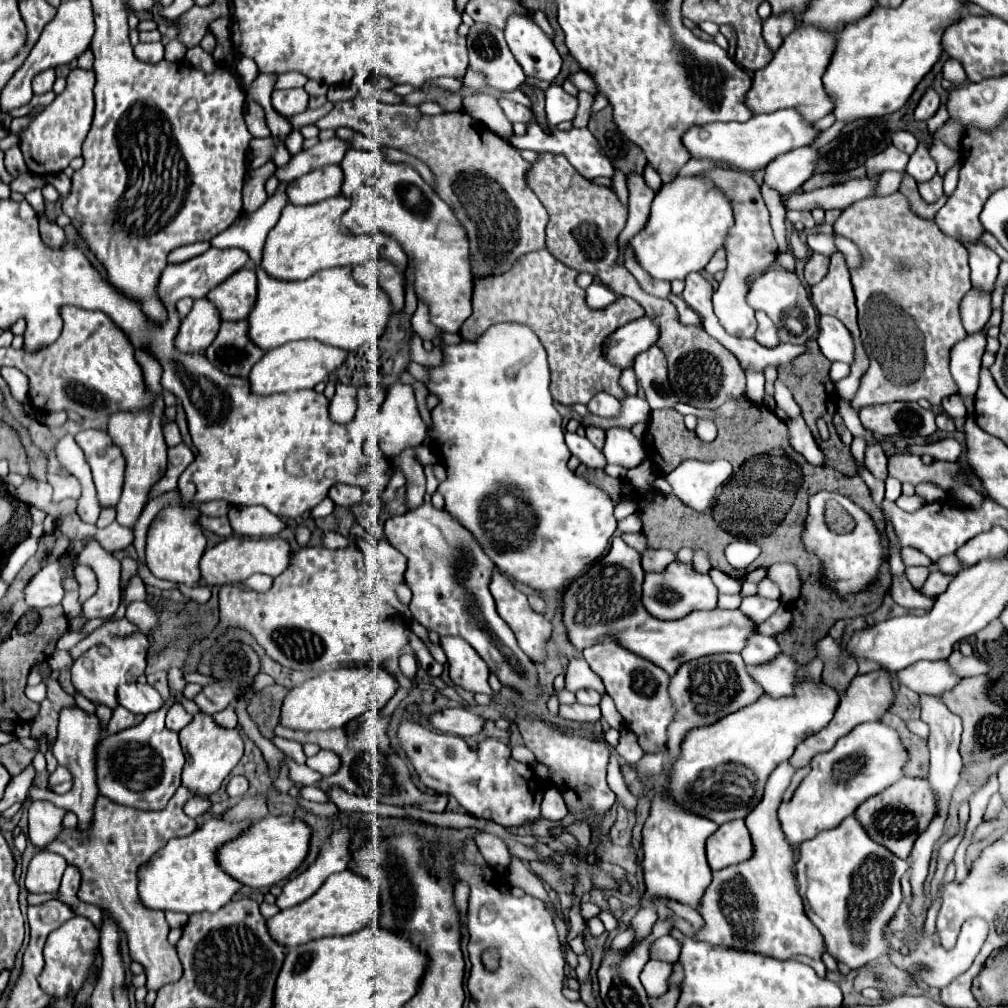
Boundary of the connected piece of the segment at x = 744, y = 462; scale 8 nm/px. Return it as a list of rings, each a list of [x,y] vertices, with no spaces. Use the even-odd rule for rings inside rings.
[[[814,339],[808,341],[808,353],[796,357],[796,361],[788,363],[786,367],[778,369],[778,377],[786,383],[786,387],[792,391],[794,401],[802,409],[802,417],[812,429],[812,435],[822,449],[826,457],[826,467],[814,467],[810,465],[808,469],[798,469],[796,463],[796,451],[790,447],[786,439],[786,427],[778,423],[778,417],[770,411],[764,409],[764,405],[754,403],[748,411],[746,421],[726,425],[718,423],[718,437],[712,443],[704,443],[696,437],[694,431],[688,431],[684,425],[684,417],[676,413],[674,409],[656,409],[650,415],[650,425],[644,433],[644,449],[648,453],[648,459],[656,465],[660,473],[672,471],[680,461],[684,459],[700,459],[700,461],[712,461],[712,459],[728,459],[734,467],[734,475],[730,481],[722,487],[720,491],[720,501],[714,503],[710,509],[710,521],[704,521],[704,517],[692,517],[700,513],[692,513],[686,505],[682,505],[674,497],[664,497],[664,495],[634,495],[634,491],[628,491],[628,483],[624,479],[610,477],[604,469],[590,469],[586,465],[580,465],[576,469],[578,475],[588,477],[592,483],[596,483],[600,489],[604,489],[614,503],[622,501],[634,501],[636,503],[636,515],[642,521],[642,533],[648,539],[648,549],[670,549],[678,553],[682,547],[688,547],[692,551],[704,551],[712,563],[712,567],[734,575],[742,577],[744,573],[758,569],[758,567],[770,567],[774,563],[794,563],[800,573],[802,581],[802,591],[800,597],[790,605],[792,613],[792,625],[788,631],[782,631],[776,635],[780,639],[784,633],[788,633],[792,639],[802,639],[812,637],[814,641],[826,637],[826,631],[844,617],[858,617],[858,615],[868,615],[876,607],[880,607],[884,593],[890,589],[890,567],[889,563],[884,563],[880,567],[878,579],[864,593],[856,593],[852,597],[846,597],[844,601],[836,595],[826,591],[818,577],[820,577],[820,561],[816,557],[808,557],[804,553],[804,547],[800,545],[800,533],[802,533],[802,513],[808,509],[808,497],[816,491],[832,491],[832,485],[836,485],[838,493],[844,493],[852,497],[856,505],[866,509],[870,517],[876,521],[876,526],[882,535],[884,547],[887,547],[888,540],[885,536],[885,520],[880,507],[872,501],[870,491],[866,483],[858,477],[858,465],[856,459],[850,451],[848,445],[844,445],[832,425],[832,415],[836,413],[836,403],[838,395],[834,389],[834,383],[828,377],[830,371],[830,361],[820,353],[818,343]],[[822,417],[828,423],[830,429],[830,439],[822,441],[816,431],[816,419]],[[732,541],[752,541],[762,549],[760,559],[756,559],[752,565],[746,569],[734,569],[726,559],[724,559],[724,549]]]

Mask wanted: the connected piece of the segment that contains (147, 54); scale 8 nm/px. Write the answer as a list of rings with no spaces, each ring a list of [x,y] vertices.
[[[138,43],[134,47],[134,57],[138,57],[142,63],[156,63],[164,57],[164,45],[162,43]]]

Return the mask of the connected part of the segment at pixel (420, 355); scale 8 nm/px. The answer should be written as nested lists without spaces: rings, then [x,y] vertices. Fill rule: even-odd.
[[[416,333],[412,335],[412,341],[410,341],[410,359],[416,361],[416,363],[420,363],[420,365],[438,365],[440,363],[440,361],[432,361],[428,357],[428,353],[422,347],[422,339]]]

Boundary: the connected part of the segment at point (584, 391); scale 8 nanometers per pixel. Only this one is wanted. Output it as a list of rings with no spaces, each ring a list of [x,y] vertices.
[[[542,249],[542,251],[532,251],[528,255],[522,255],[512,265],[512,269],[508,269],[502,275],[476,277],[474,279],[474,297],[472,297],[474,313],[462,325],[460,335],[464,339],[476,339],[490,325],[496,325],[496,323],[502,323],[502,321],[524,323],[540,337],[542,345],[546,347],[550,373],[552,373],[550,391],[552,391],[554,401],[558,401],[558,403],[562,403],[566,407],[572,407],[576,403],[584,403],[586,405],[594,397],[594,393],[598,393],[598,391],[606,391],[606,393],[614,395],[616,399],[624,399],[626,395],[620,389],[619,384],[621,370],[618,367],[614,367],[606,359],[606,356],[602,353],[602,343],[618,327],[644,317],[644,309],[636,301],[632,301],[630,297],[618,297],[614,303],[610,303],[604,309],[588,309],[586,303],[584,303],[584,289],[580,289],[576,285],[576,275],[578,273],[574,269],[568,269],[564,263],[554,259],[546,249]]]

